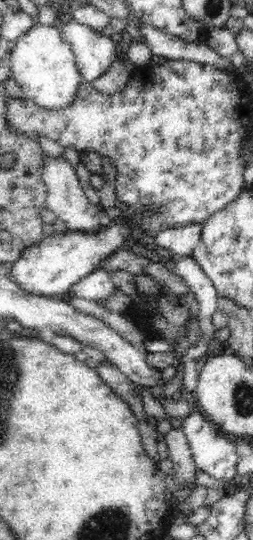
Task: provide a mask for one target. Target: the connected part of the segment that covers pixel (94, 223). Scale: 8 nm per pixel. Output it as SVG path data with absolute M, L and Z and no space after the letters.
M63 155L44 156L43 164L39 167L39 177L46 186L45 205L54 212L56 219L64 221L67 231L91 231L104 224L105 218L99 212L100 206L91 204L86 198L76 176L76 168Z

